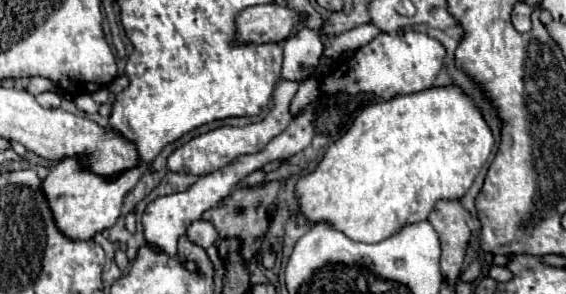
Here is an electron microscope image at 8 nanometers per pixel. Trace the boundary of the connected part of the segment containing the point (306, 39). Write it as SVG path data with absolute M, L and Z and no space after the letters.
M307 26L293 32L283 44L283 68L285 80L307 80L319 64L323 54L323 42L319 34Z

